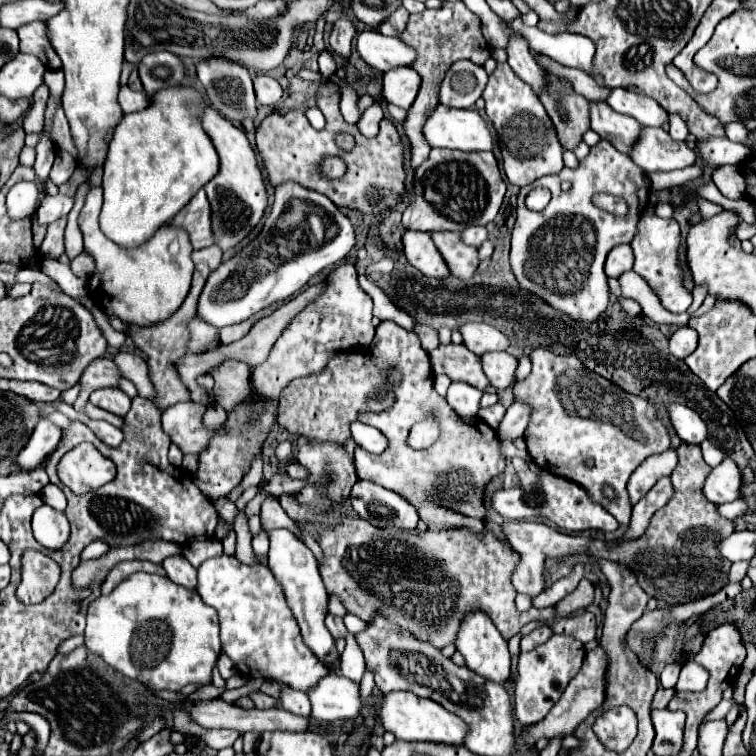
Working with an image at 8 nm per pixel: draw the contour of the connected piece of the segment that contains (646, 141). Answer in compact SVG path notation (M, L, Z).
M643 127L629 157L645 173L685 169L697 159L693 149L685 147L683 141L673 141L663 127Z

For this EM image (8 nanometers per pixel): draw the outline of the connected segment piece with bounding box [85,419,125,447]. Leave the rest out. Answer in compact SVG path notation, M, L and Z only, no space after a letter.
M85 419L85 423L95 431L95 435L103 441L103 443L107 443L109 447L119 447L121 445L121 441L125 439L125 435L123 435L123 431L121 429L117 429L117 427L113 427L113 425L109 425L109 423L105 423L105 421L93 421L93 419Z

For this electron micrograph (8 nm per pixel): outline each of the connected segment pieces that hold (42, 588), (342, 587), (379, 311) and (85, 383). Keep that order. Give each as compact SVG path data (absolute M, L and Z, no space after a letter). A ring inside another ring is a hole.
M29 553L29 569L23 569L17 597L23 599L23 603L41 603L57 587L59 577L61 569L51 557Z
M341 513L339 523L319 531L319 545L323 549L319 573L325 581L325 589L329 595L337 595L349 613L363 621L371 621L375 613L383 613L391 623L413 631L419 639L435 645L437 649L455 641L459 619L475 609L485 611L497 629L505 631L505 639L511 639L525 623L539 619L537 613L519 613L515 609L511 573L519 555L511 549L511 545L487 529L483 533L471 533L465 527L451 531L405 531L397 527L379 529L357 515Z
M359 275L358 281L360 287L372 298L373 300L373 315L379 317L381 321L395 321L397 325L401 325L407 331L413 331L411 325L411 317L393 305L393 301L383 293L382 289L371 283L366 275ZM375 307L375 309L374 309Z
M109 357L95 359L95 363L89 363L87 371L83 371L83 375L79 379L81 393L79 393L77 401L73 403L75 411L79 415L85 415L85 405L89 401L89 393L99 387L117 387L117 379L119 379L119 371Z

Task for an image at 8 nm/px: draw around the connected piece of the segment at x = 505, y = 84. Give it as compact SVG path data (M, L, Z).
M499 63L497 69L489 75L483 99L487 117L491 119L499 137L505 175L513 185L525 187L563 169L563 145L555 135L555 125L551 125L551 119L535 91L531 91L531 87L527 87L527 83L523 83L515 71L507 67L507 63Z

